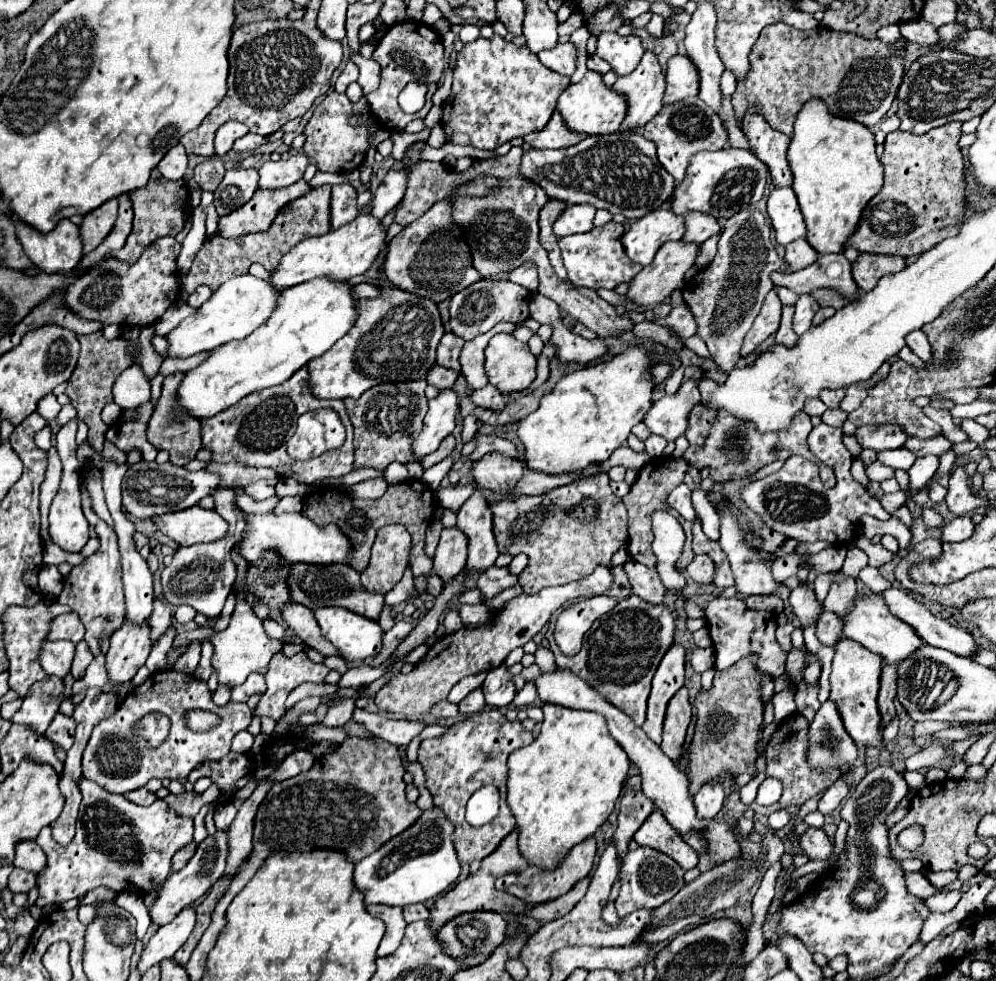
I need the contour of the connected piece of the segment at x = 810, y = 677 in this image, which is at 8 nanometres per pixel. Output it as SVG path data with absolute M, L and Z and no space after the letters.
M810 656L810 666L804 670L804 678L806 678L808 684L818 682L818 678L820 678L820 664L814 656Z

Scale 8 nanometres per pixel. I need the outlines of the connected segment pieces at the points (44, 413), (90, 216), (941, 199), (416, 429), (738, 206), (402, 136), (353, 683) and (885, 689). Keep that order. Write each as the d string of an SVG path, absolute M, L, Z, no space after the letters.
M50 392L50 394L46 394L40 402L38 402L38 408L36 408L36 412L42 416L42 418L46 418L48 422L50 422L50 428L52 428L52 432L56 434L58 430L60 430L60 426L56 426L56 414L60 412L60 404L58 404L58 400L56 400L56 396Z
M112 198L104 202L102 206L98 206L96 210L84 214L84 220L80 226L80 238L84 244L84 252L94 250L106 238L106 234L112 230L116 222L116 212L118 212L118 200Z
M948 122L922 136L902 130L886 134L884 154L880 158L884 164L884 186L862 210L862 218L848 238L850 246L860 252L910 258L960 234L960 226L968 214L980 212L972 212L968 206L966 166L958 146L962 136L960 126L962 122Z
M386 382L378 384L362 394L362 398L346 398L346 410L350 416L350 422L354 424L354 470L360 468L372 468L378 472L384 472L390 462L410 462L418 460L414 458L412 444L422 432L423 420L426 415L426 396L424 396L426 382Z
M720 148L716 152L696 154L688 164L686 178L676 186L672 210L674 214L684 214L686 210L700 210L718 220L728 220L732 214L756 204L764 196L768 182L768 166L756 158L754 152L744 148Z
M392 130L392 134L390 134L390 138L392 138L392 142L394 142L394 148L392 148L392 156L398 160L398 158L402 158L404 156L404 152L406 152L406 148L412 144L412 142L418 142L418 140L426 140L430 136L430 132L428 130L422 130L420 134L408 134L408 132L404 132L404 130Z
M390 659L378 668L370 667L367 664L362 664L354 668L350 668L346 673L344 673L338 682L340 688L352 687L358 688L365 684L370 684L373 681L381 678L384 675L386 668L390 662L393 662L394 659Z
M884 664L882 666L882 676L880 676L880 694L878 694L878 708L882 714L882 728L890 722L892 716L896 716L894 710L894 698L896 698L896 684L898 676L896 676L896 666Z

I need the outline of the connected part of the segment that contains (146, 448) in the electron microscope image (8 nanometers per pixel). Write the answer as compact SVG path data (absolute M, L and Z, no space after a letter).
M150 402L138 406L136 410L136 420L118 420L116 424L112 424L108 428L108 440L110 442L118 442L118 446L122 446L124 452L138 448L142 450L142 458L144 460L154 460L158 450L146 440L146 422L152 416L154 406Z

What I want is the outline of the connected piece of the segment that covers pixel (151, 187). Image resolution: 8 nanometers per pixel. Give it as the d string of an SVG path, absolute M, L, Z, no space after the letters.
M158 168L152 170L150 180L144 188L138 188L134 192L130 192L130 200L134 206L134 228L124 244L122 250L116 250L108 256L112 258L120 258L126 262L134 262L136 256L140 256L144 252L144 248L154 242L160 236L176 236L182 226L184 226L184 216L188 212L188 204L184 202L184 182L182 180L168 180L162 178L162 174L158 172Z

